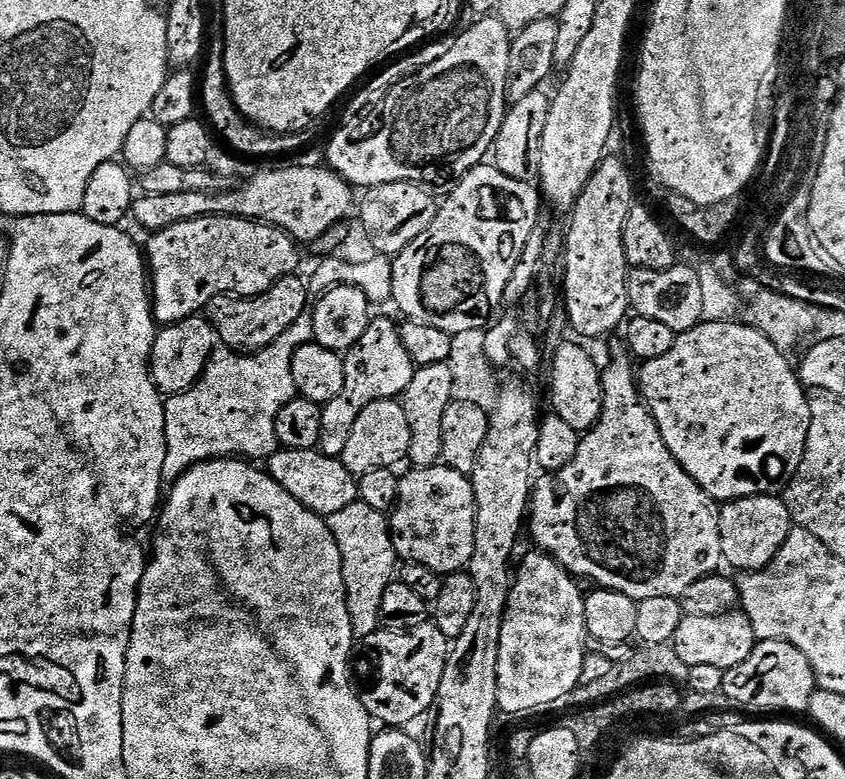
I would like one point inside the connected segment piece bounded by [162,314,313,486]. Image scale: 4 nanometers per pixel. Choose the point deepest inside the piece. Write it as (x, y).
(230, 412)

